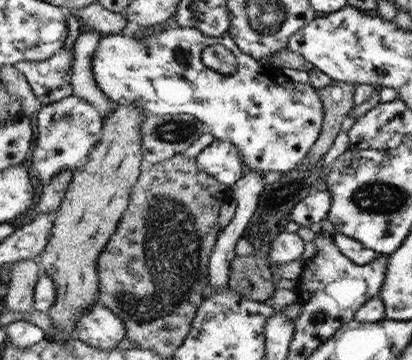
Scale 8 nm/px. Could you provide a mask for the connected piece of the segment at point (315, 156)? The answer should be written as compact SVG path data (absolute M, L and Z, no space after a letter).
M333 81L323 89L314 88L322 98L324 109L324 124L322 132L312 146L312 150L301 163L303 169L312 169L312 166L321 159L333 144L335 137L341 132L341 123L348 117L354 104L356 84Z

